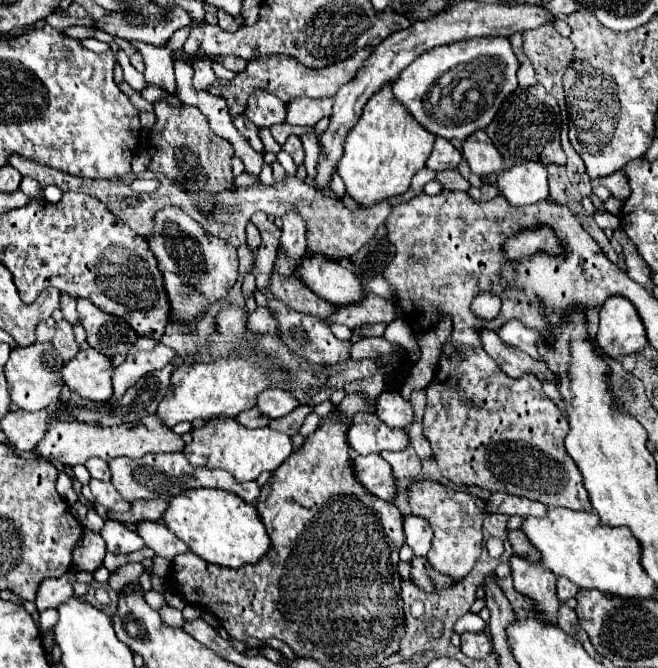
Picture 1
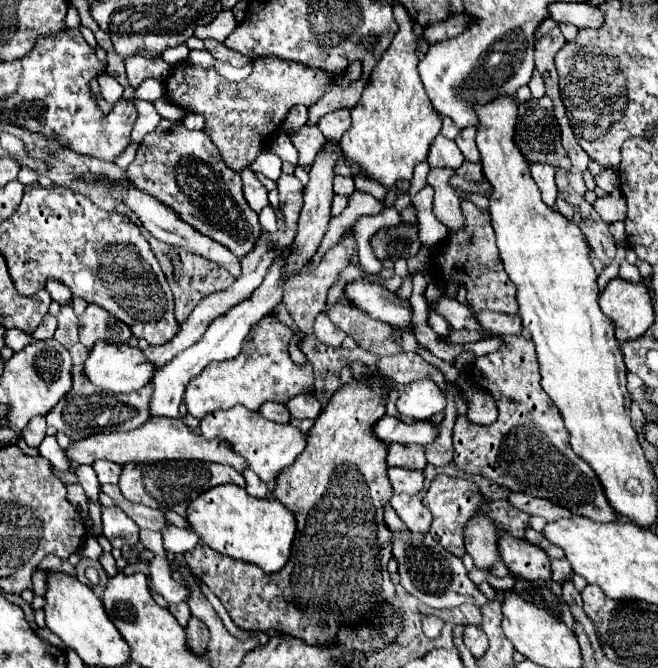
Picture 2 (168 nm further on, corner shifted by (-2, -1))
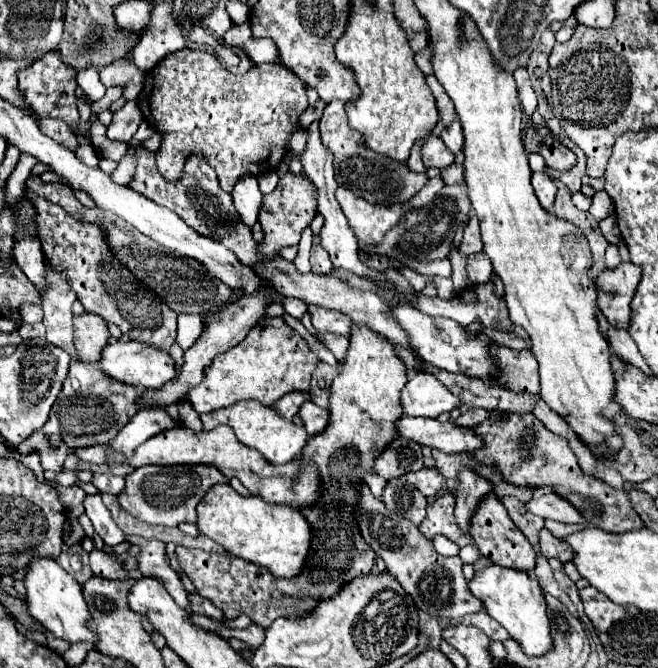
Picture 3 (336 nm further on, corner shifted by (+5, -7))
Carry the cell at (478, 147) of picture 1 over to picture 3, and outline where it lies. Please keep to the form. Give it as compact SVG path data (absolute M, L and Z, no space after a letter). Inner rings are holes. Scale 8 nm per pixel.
M454 118L454 120L448 124L448 128L444 128L444 130L442 130L440 138L444 140L444 144L446 144L446 146L448 146L454 154L462 150L462 144L464 144L464 134L462 134L462 126L460 126L458 118Z

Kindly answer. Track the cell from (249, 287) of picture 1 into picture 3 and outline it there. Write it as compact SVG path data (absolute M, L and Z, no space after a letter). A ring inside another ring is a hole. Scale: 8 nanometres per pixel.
M286 172L272 194L266 194L262 198L262 206L258 212L258 222L262 224L266 240L260 244L264 254L276 254L282 246L294 246L300 242L300 232L312 222L314 214L318 210L318 190L312 184L312 180L300 172L292 174Z

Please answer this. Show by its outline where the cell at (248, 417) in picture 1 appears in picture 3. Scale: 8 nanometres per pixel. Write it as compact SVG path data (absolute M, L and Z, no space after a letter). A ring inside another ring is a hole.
M290 392L290 394L286 394L286 398L280 398L280 400L274 404L274 408L276 408L278 414L282 414L284 418L290 418L290 420L292 420L292 418L298 414L300 406L302 406L306 400L310 400L310 394L308 394L308 392Z

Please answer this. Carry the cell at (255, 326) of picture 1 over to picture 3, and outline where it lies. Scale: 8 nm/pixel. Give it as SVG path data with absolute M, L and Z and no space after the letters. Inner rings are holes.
M262 318L250 334L234 348L214 358L206 368L206 378L188 394L198 414L232 406L240 400L258 398L264 406L272 406L284 394L310 390L312 372L318 366L318 356L308 348L308 342L292 330L282 318Z

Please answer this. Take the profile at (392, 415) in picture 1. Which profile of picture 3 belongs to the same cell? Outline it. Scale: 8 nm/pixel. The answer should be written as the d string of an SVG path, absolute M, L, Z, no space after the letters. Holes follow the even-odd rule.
M418 372L414 374L402 390L402 406L408 416L438 418L442 412L452 412L460 408L462 402L452 394L436 376Z

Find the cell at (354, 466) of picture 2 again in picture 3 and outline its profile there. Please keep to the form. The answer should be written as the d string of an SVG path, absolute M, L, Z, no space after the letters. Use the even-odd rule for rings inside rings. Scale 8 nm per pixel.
M352 324L350 346L342 370L330 388L330 426L322 434L312 436L302 450L302 462L316 462L324 480L324 492L318 506L302 510L312 526L312 548L302 574L290 580L276 580L266 568L230 554L218 556L184 546L176 548L178 564L194 582L198 594L210 598L224 610L228 620L246 612L258 626L268 628L276 616L302 616L322 598L338 594L346 580L372 572L376 554L358 534L352 512L358 500L358 486L362 484L364 472L372 468L374 454L378 456L396 436L396 420L404 414L400 392L406 382L408 368L396 354L392 342L368 326Z

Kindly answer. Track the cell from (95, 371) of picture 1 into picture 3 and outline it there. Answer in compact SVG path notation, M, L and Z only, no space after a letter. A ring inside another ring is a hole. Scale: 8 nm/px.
M112 340L106 346L106 350L102 350L100 366L102 366L102 370L106 370L106 374L110 374L112 378L116 378L120 382L134 386L136 390L142 390L142 386L150 386L150 388L164 386L166 382L170 382L176 376L174 358L166 350L150 346L150 344L140 342L140 340L130 340L130 342Z

